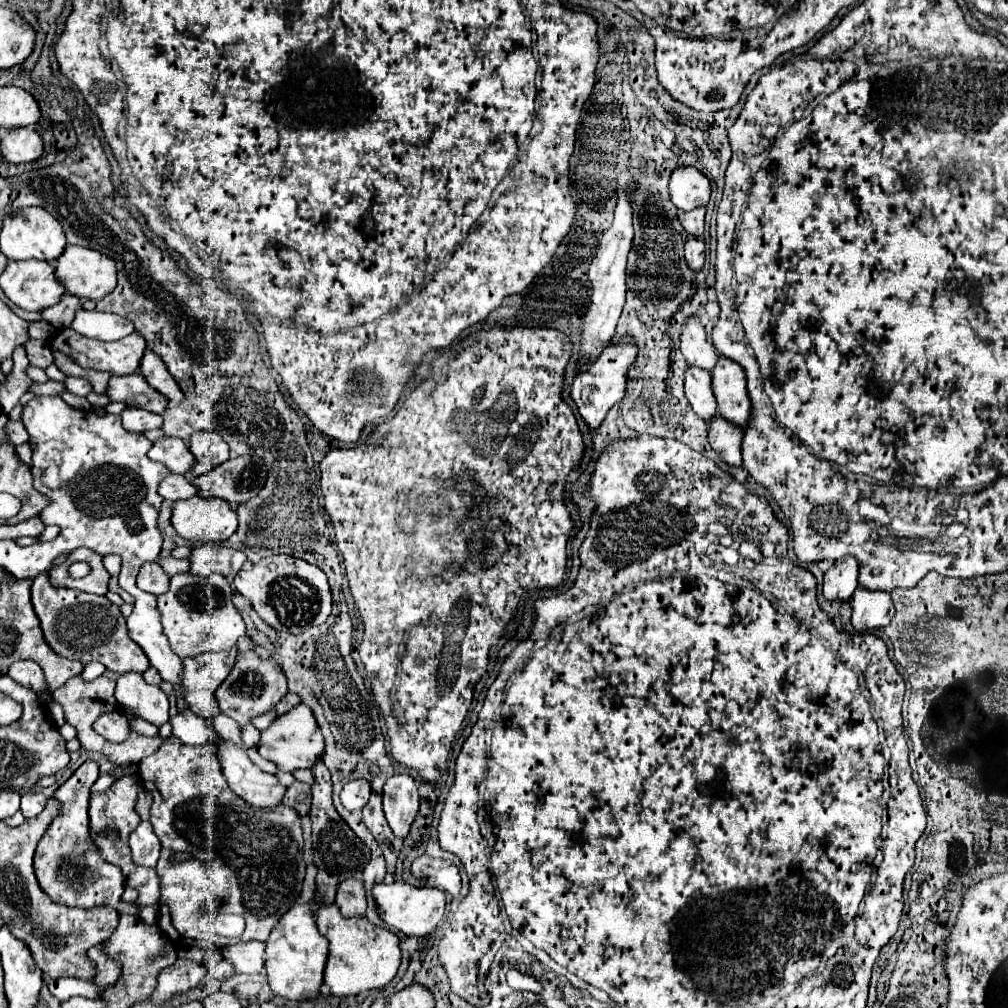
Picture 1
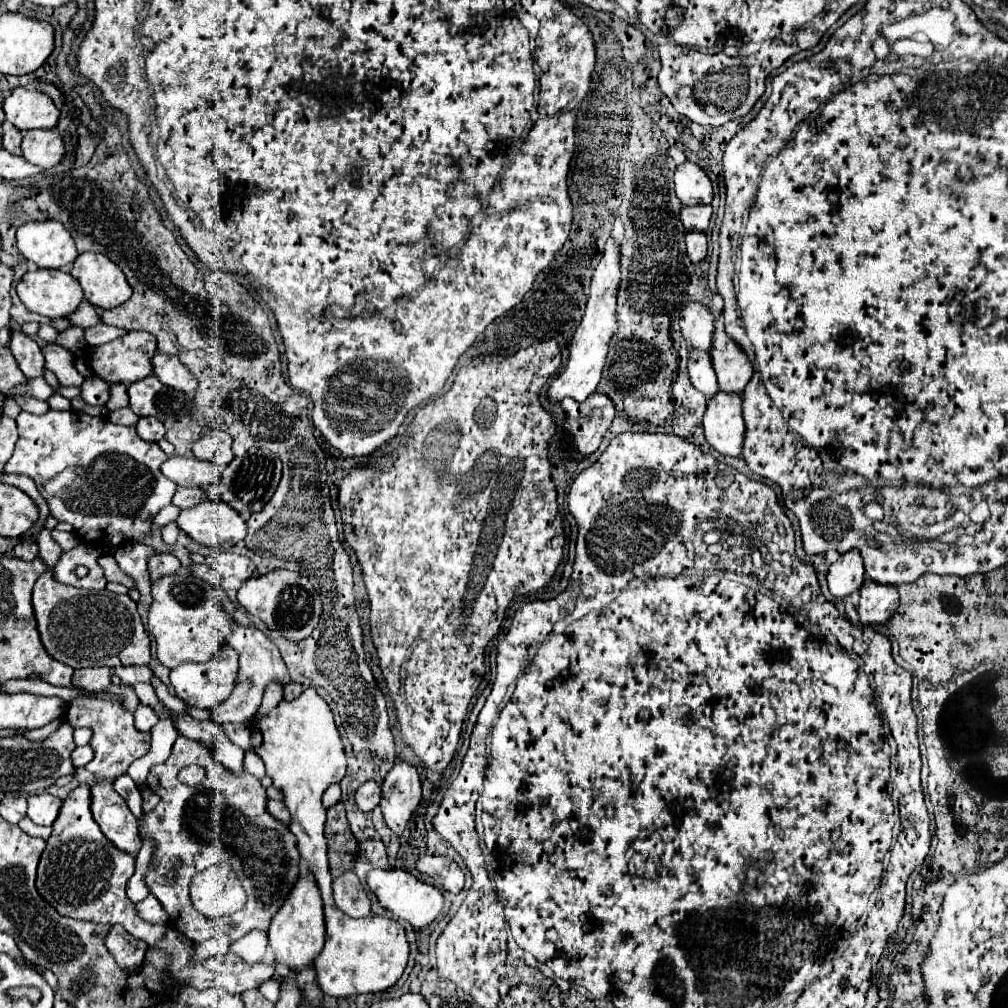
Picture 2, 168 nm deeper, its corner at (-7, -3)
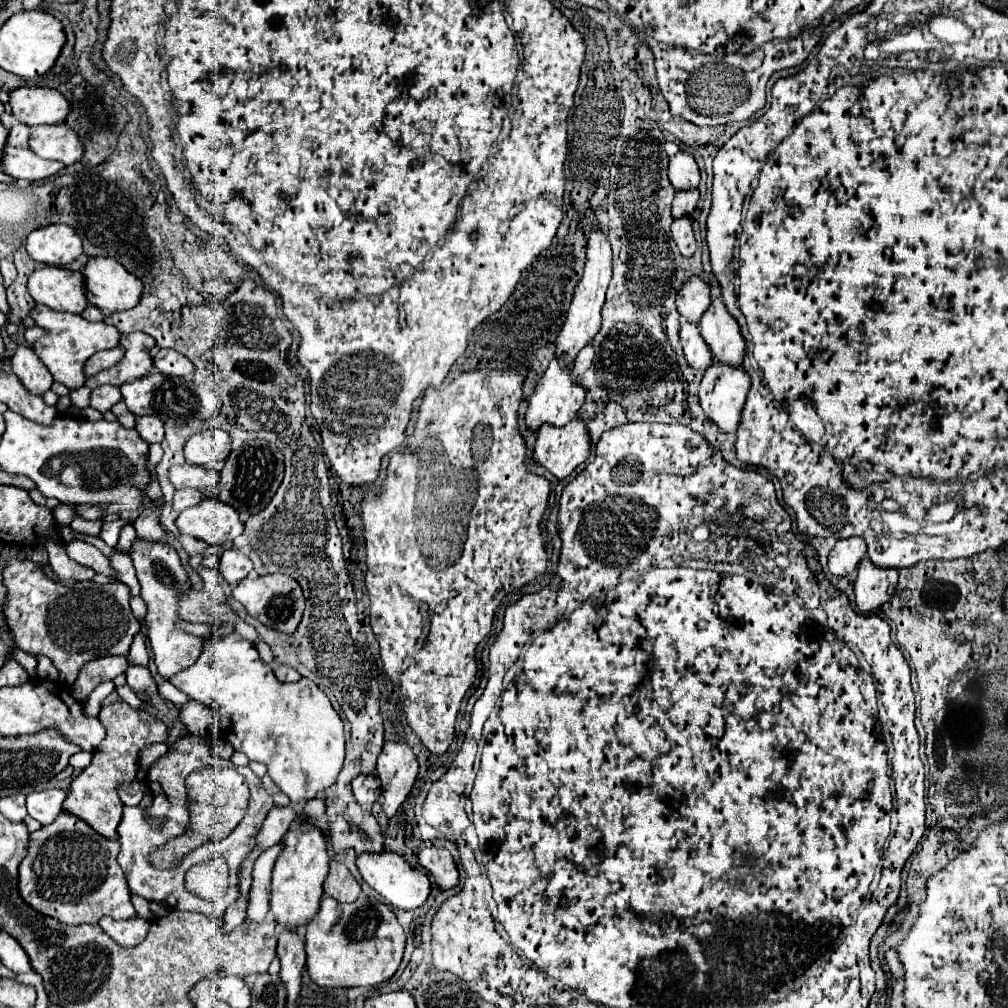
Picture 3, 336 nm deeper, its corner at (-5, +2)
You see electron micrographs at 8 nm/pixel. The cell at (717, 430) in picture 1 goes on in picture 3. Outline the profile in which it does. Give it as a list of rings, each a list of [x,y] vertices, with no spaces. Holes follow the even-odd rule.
[[[713,363],[705,371],[699,387],[699,401],[705,415],[721,431],[737,431],[749,385],[749,375],[743,369],[725,369],[725,365]]]

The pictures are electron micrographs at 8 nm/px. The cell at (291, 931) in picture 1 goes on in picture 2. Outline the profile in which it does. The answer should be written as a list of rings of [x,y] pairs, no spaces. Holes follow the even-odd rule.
[[[307,872],[299,876],[299,882],[295,882],[295,886],[291,888],[291,894],[287,894],[287,898],[283,900],[281,910],[275,912],[275,918],[271,918],[271,926],[267,934],[277,964],[283,964],[297,972],[303,966],[313,966],[313,960],[323,950],[323,942],[325,942],[323,902],[313,874]]]

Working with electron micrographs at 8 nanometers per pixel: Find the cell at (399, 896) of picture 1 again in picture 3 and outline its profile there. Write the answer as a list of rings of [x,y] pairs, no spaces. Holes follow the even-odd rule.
[[[363,853],[357,857],[357,867],[361,877],[367,885],[371,885],[391,907],[403,909],[403,911],[415,911],[425,905],[429,893],[431,893],[431,881],[429,875],[411,867],[399,853]]]

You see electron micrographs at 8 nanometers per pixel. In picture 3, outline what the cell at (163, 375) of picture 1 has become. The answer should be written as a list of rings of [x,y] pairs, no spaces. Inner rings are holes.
[[[157,349],[153,353],[153,365],[157,371],[169,375],[169,377],[183,377],[183,379],[191,379],[195,373],[195,367],[189,359],[185,359],[181,353],[177,353],[175,349]]]

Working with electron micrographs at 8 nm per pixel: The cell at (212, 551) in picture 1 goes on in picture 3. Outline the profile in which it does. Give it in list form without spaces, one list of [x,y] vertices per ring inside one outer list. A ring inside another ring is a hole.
[[[233,549],[223,551],[223,555],[219,559],[219,571],[229,585],[237,585],[241,579],[245,579],[249,575],[251,569],[253,569],[251,559]]]

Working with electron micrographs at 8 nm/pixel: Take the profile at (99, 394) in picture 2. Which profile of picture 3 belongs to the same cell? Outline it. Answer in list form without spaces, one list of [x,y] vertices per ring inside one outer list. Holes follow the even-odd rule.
[[[101,385],[91,391],[91,407],[99,409],[101,413],[109,411],[117,401],[121,401],[121,391],[115,385]]]

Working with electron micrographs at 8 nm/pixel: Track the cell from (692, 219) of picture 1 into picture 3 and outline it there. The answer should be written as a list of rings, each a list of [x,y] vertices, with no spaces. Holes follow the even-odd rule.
[[[689,189],[689,193],[677,193],[675,199],[673,199],[673,205],[671,205],[673,219],[689,217],[697,209],[697,201],[699,201],[697,189]]]

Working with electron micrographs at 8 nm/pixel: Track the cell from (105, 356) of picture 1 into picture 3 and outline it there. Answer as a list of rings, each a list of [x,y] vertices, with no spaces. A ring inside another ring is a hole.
[[[123,333],[119,347],[125,349],[125,357],[111,369],[103,369],[101,373],[89,377],[85,381],[87,387],[95,389],[99,385],[123,385],[125,381],[133,381],[153,371],[153,361],[149,351],[155,347],[155,339],[145,333]]]

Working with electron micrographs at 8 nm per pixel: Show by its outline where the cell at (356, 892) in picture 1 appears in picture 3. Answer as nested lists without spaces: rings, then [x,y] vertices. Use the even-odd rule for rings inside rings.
[[[337,861],[329,863],[329,875],[325,879],[325,895],[337,899],[339,903],[353,903],[361,895],[361,885],[349,873],[349,869]]]

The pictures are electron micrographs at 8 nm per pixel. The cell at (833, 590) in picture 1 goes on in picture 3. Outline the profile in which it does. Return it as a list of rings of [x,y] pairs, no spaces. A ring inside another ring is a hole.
[[[849,537],[837,541],[833,551],[829,553],[829,571],[837,577],[847,577],[857,571],[861,559],[865,557],[867,547],[861,537]]]

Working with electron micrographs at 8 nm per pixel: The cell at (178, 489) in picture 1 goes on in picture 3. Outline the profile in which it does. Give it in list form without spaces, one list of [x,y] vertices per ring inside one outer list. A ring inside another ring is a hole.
[[[179,489],[179,491],[175,491],[175,497],[173,497],[173,509],[177,513],[181,513],[183,509],[197,505],[201,499],[203,499],[203,495],[197,489]]]

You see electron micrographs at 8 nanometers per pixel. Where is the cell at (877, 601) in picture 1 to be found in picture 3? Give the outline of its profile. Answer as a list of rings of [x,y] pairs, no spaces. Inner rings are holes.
[[[867,557],[861,561],[857,569],[855,581],[855,603],[861,613],[871,613],[879,609],[893,597],[897,587],[897,571],[893,569],[877,569]]]

